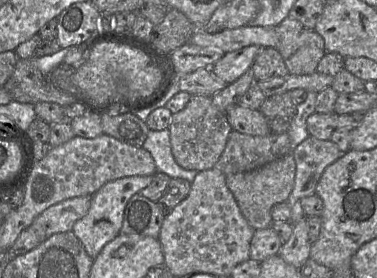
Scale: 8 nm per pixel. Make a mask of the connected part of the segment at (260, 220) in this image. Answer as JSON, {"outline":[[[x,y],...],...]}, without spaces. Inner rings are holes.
{"outline":[[[292,153],[274,160],[250,172],[226,176],[226,185],[232,192],[241,213],[254,230],[271,227],[271,209],[279,203],[287,202],[295,182],[296,163]]]}

